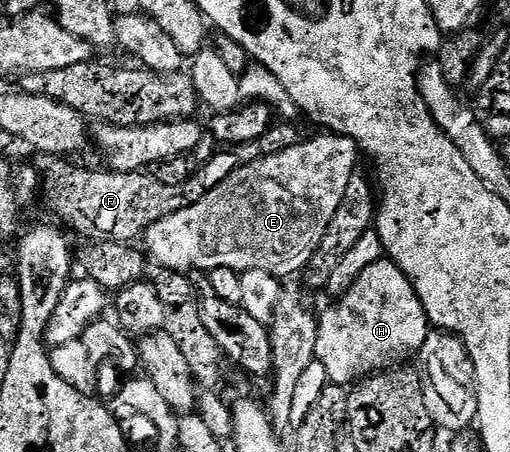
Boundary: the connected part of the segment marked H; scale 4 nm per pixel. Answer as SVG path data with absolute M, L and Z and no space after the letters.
M381 257L377 263L361 269L360 276L333 307L319 312L314 359L326 367L329 384L352 385L416 353L429 330L428 314L411 281L391 259Z

